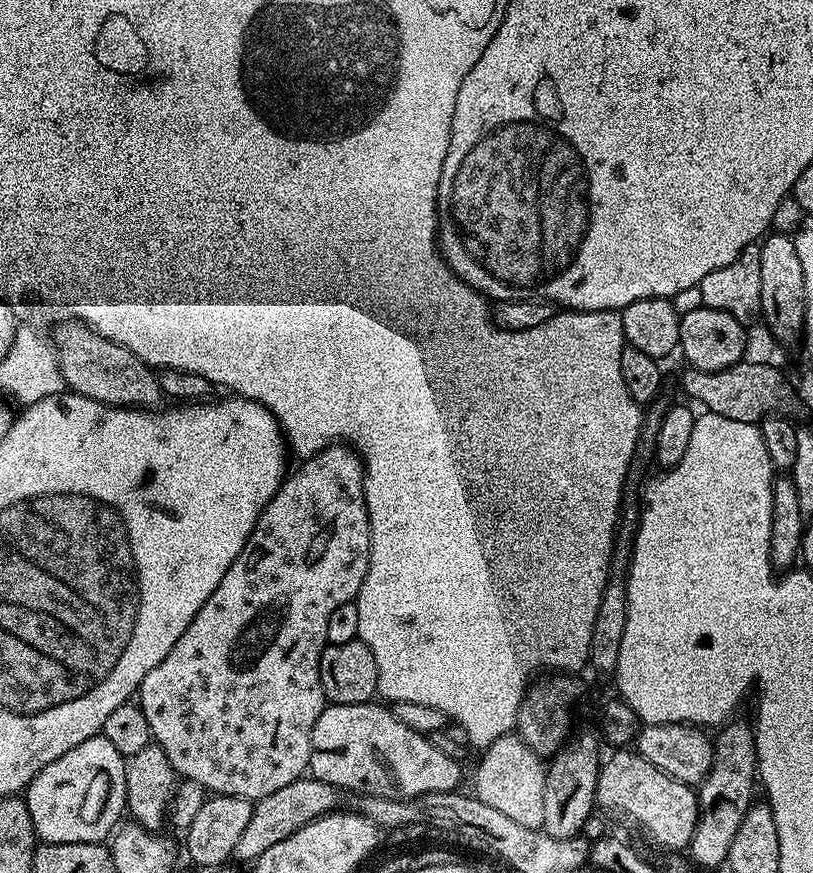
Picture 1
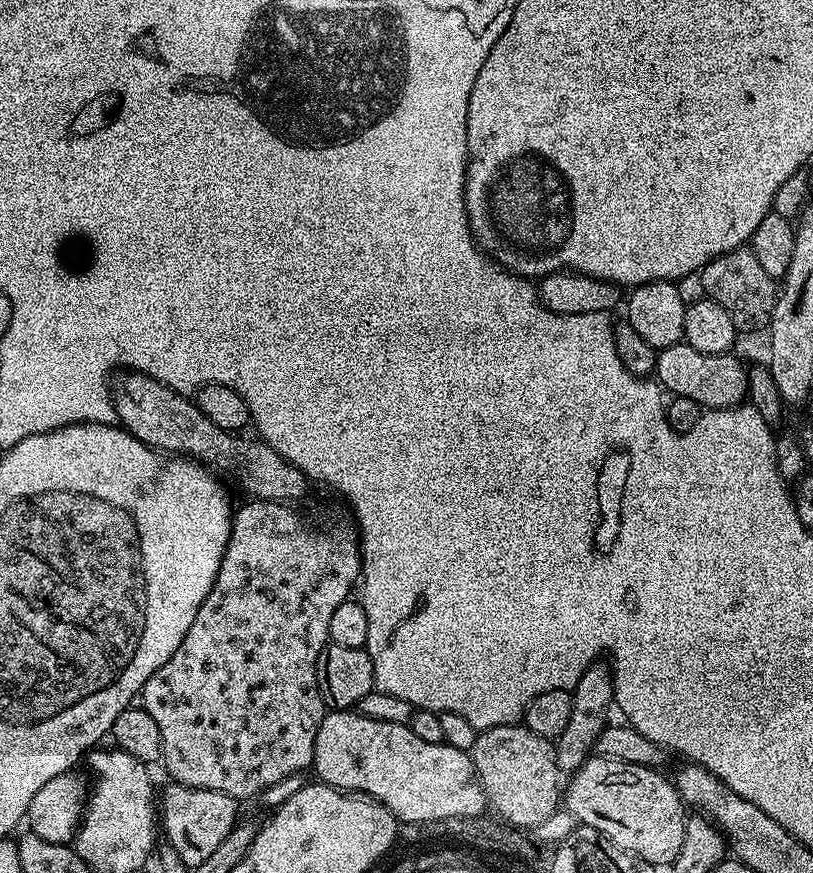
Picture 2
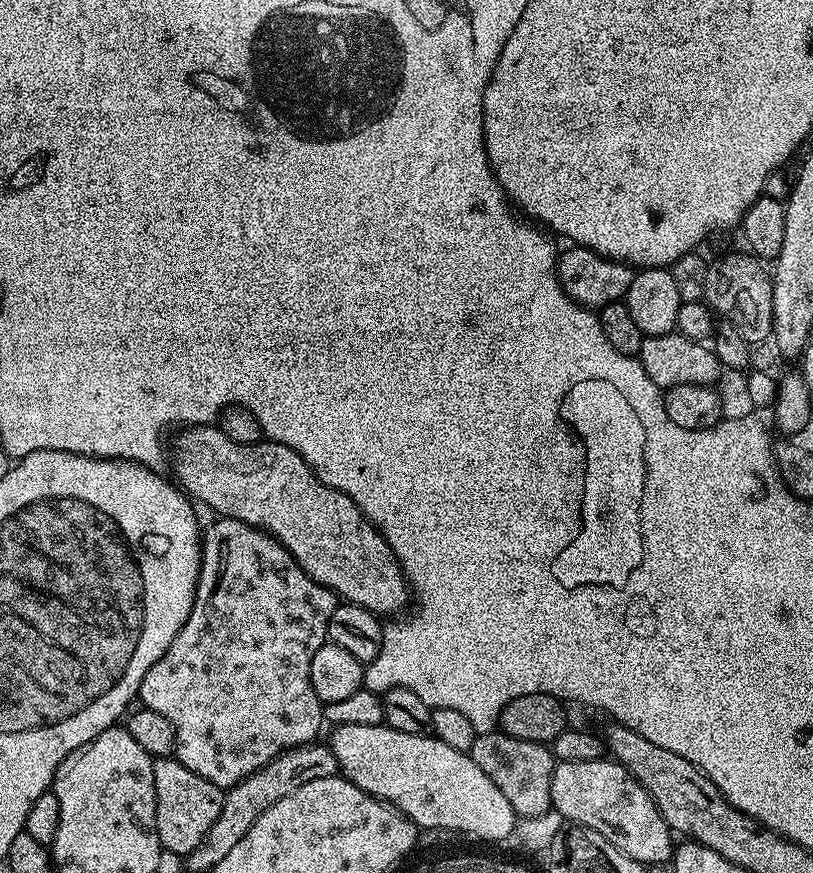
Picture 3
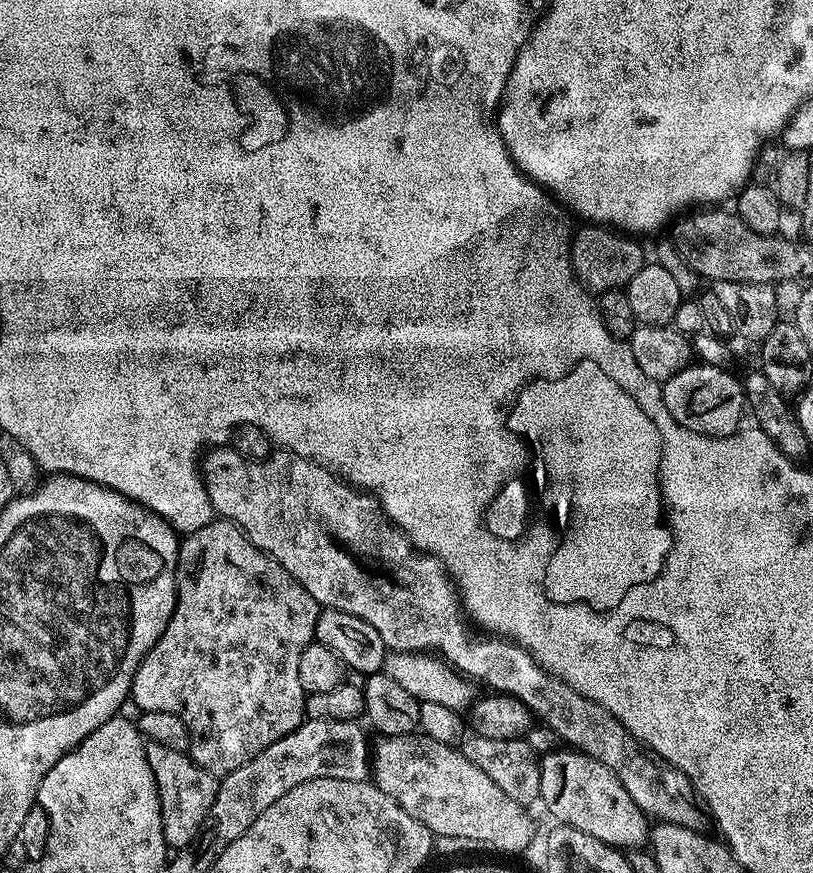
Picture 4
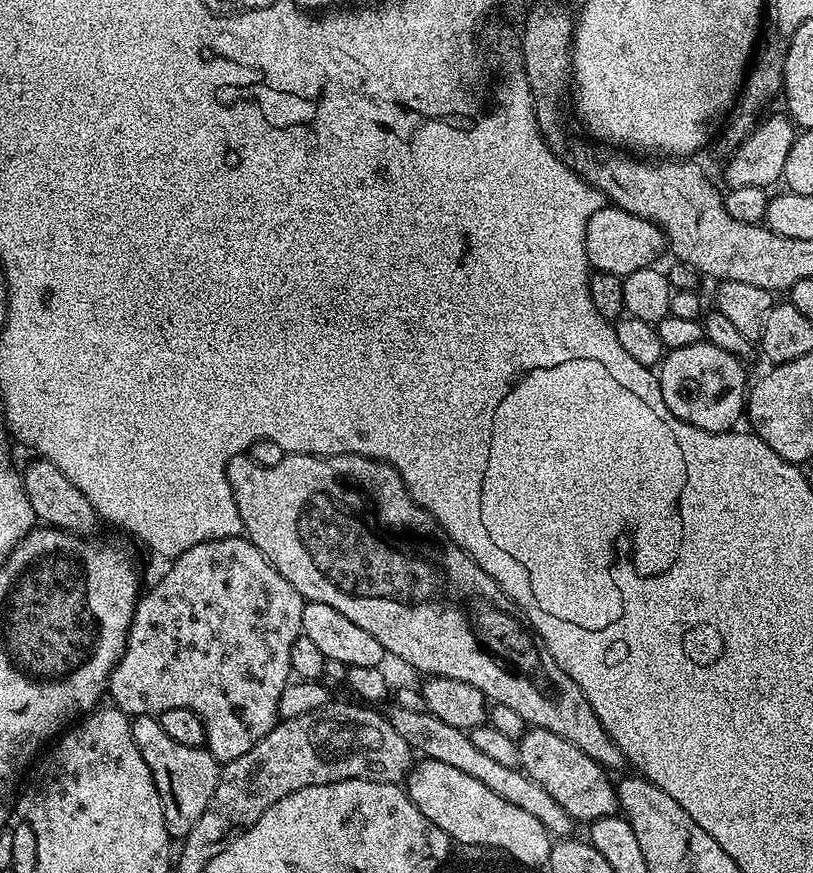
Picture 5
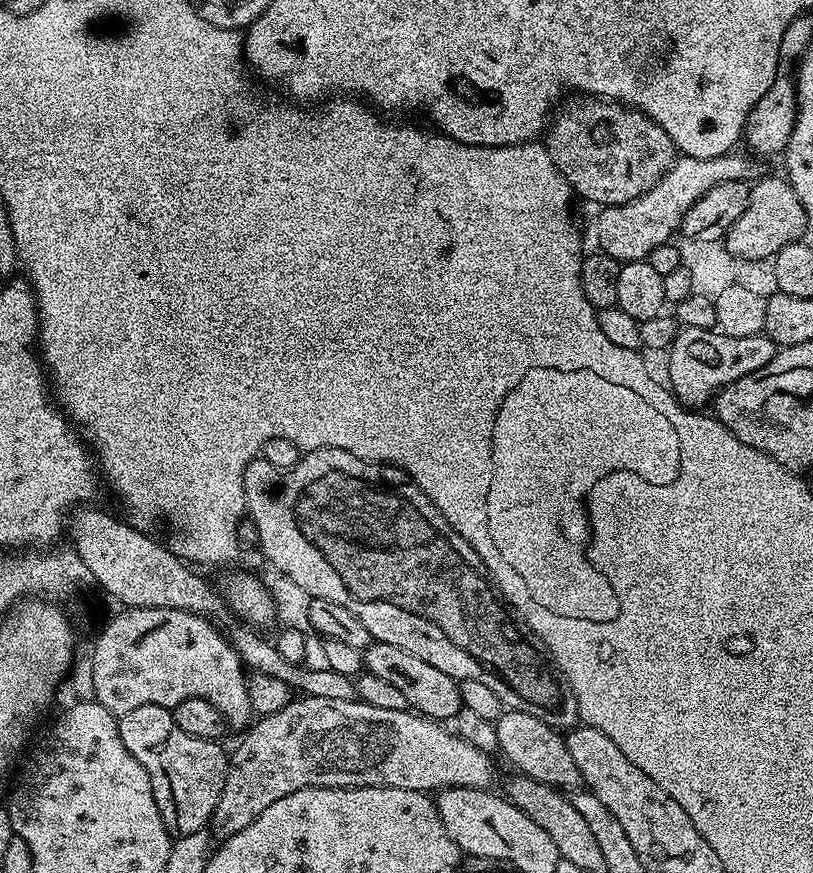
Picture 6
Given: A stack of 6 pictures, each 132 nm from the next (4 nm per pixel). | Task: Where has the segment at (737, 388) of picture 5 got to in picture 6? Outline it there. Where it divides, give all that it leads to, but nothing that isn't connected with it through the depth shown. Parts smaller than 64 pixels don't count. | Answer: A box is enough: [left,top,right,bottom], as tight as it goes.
[666,327,777,410]

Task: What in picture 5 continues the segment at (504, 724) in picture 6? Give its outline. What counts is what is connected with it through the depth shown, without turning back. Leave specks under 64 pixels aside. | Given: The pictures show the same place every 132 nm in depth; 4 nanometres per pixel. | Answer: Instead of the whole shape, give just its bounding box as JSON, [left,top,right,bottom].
[518,727,617,822]

